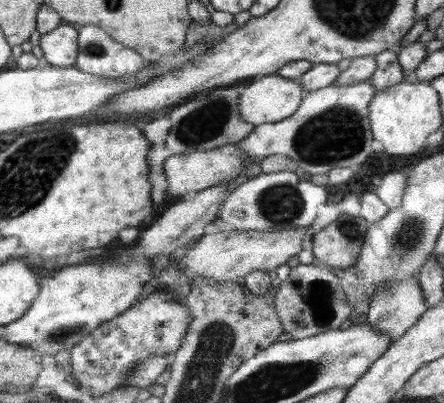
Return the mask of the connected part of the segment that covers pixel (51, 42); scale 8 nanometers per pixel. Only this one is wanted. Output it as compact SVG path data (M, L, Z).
M66 22L43 34L40 48L46 62L60 68L74 66L78 56L78 37L79 32Z

